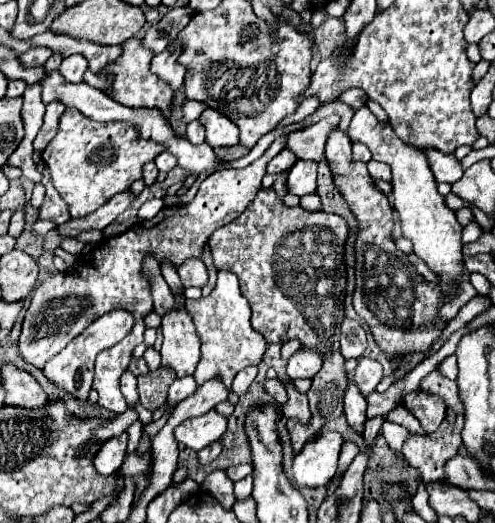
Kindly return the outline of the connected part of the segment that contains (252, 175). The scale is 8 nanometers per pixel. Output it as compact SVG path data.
M278 137L266 149L266 153L246 169L222 169L206 177L200 183L200 189L192 203L164 207L154 219L140 221L122 235L114 235L106 241L100 241L90 253L78 255L74 273L58 273L38 285L24 317L24 329L20 335L20 355L24 355L36 367L42 367L100 315L112 309L126 309L134 313L134 329L118 345L98 353L94 373L94 389L100 395L98 403L114 413L126 411L126 399L120 391L120 375L130 363L132 349L144 341L144 317L152 311L150 289L140 273L142 257L146 253L152 253L160 261L170 259L174 265L180 265L190 257L200 257L202 247L212 235L212 231L240 217L250 205L250 201L256 197L262 187L260 183L266 173L266 165L278 151L284 149L284 139L286 137Z

